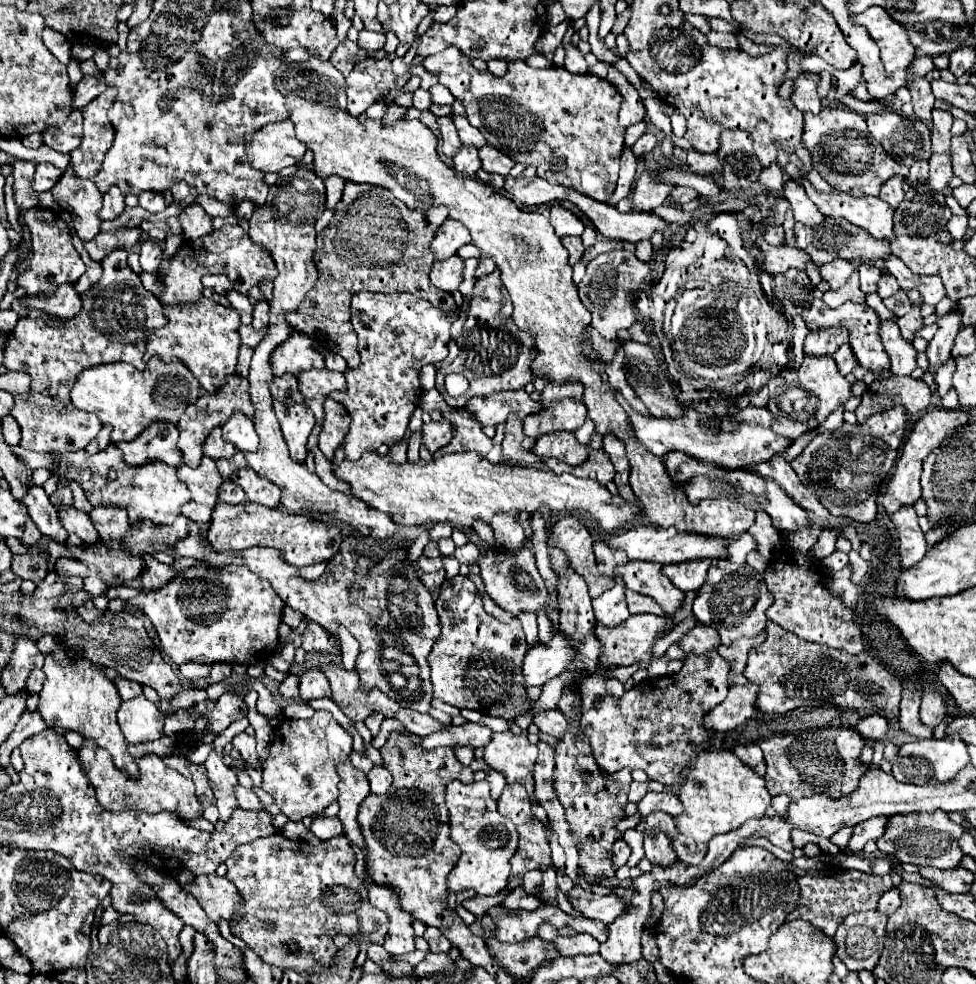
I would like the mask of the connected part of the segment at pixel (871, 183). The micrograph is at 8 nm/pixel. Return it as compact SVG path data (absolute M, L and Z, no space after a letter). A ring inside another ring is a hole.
M824 107L818 115L804 115L802 143L810 151L814 169L826 181L830 181L832 187L854 197L876 197L890 177L908 177L908 167L896 163L890 155L886 155L886 151L882 151L882 145L870 135L866 127L864 115L856 111Z

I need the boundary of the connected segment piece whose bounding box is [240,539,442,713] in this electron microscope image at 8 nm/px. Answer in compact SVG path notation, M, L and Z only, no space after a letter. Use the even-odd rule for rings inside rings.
M346 539L342 543L338 555L330 559L326 573L318 581L300 579L298 569L284 563L278 551L270 547L252 547L240 555L244 559L242 565L268 579L286 605L322 625L336 639L336 645L340 645L338 627L346 627L360 641L356 671L362 691L380 689L402 707L414 707L414 711L420 713L430 711L432 683L426 657L442 625L434 599L418 579L418 569L414 565L398 565L380 577L366 577L376 557L366 553L356 539ZM354 585L360 587L360 591L348 591L348 587Z

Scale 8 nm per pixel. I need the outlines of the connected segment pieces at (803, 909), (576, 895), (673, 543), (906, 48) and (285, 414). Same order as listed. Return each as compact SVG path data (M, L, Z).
M826 865L822 869L808 869L806 875L798 877L800 885L800 899L796 903L796 909L786 915L786 921L792 919L808 919L816 927L822 927L826 935L834 935L836 927L844 921L846 915L854 911L870 911L876 909L878 899L882 897L884 891L892 887L890 875L866 875L856 869L842 869L836 865Z
M574 887L570 891L570 903L574 909L578 909L584 917L588 919L598 919L604 923L612 923L614 919L618 919L618 915L626 913L632 903L624 897L618 895L596 895L596 893L588 893L582 887Z
M632 527L626 533L614 535L608 539L608 547L610 549L622 549L626 551L630 561L652 561L652 563L660 563L660 565L674 565L674 563L684 563L688 559L722 559L726 557L726 539L714 539L714 537L706 537L706 535L678 535L678 531L674 531L672 527L662 531L656 527Z
M870 7L856 15L856 21L870 31L870 37L880 47L880 59L888 73L910 67L916 57L916 47L908 39L908 29L894 21L884 7Z
M274 401L274 413L282 425L282 433L288 443L292 459L304 463L308 455L308 447L306 447L308 435L316 425L314 413L306 405L294 401Z

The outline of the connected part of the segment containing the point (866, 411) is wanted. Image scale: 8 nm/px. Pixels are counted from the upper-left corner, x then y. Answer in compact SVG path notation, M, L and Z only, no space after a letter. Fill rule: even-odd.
M890 375L888 379L874 381L866 389L860 407L856 409L856 417L858 423L862 423L862 419L888 411L896 405L902 405L906 409L906 415L918 415L930 405L930 397L932 391L922 379Z

